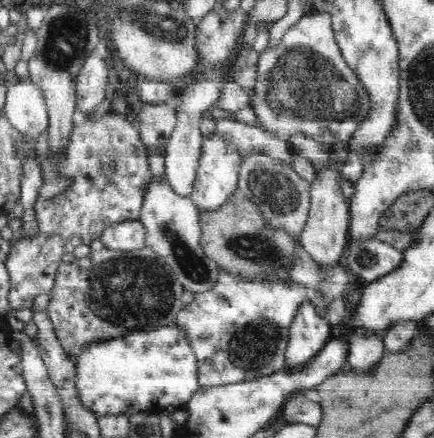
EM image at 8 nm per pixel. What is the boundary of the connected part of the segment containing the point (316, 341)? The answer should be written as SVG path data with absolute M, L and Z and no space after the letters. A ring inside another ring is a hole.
M310 298L300 304L295 314L289 326L285 356L286 370L290 373L304 369L324 349L328 340L332 340L332 325L316 311Z

